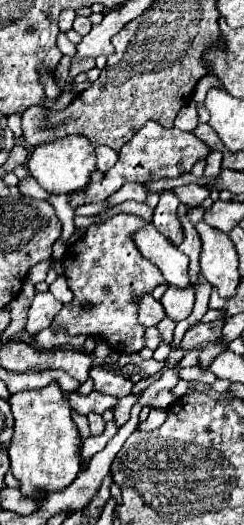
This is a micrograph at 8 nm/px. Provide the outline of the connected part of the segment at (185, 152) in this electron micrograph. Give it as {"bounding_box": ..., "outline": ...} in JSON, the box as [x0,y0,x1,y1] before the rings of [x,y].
{"bounding_box":[69,122,209,208],"outline":[[[147,122],[135,136],[129,140],[121,152],[117,164],[103,174],[103,180],[89,184],[83,188],[83,192],[75,194],[69,198],[71,208],[89,204],[89,202],[99,202],[107,200],[111,194],[115,194],[123,184],[127,182],[147,182],[147,180],[161,180],[161,178],[177,178],[185,172],[191,172],[197,160],[205,160],[209,154],[209,148],[195,138],[191,132],[183,132],[177,128],[163,128],[157,122]]]}

